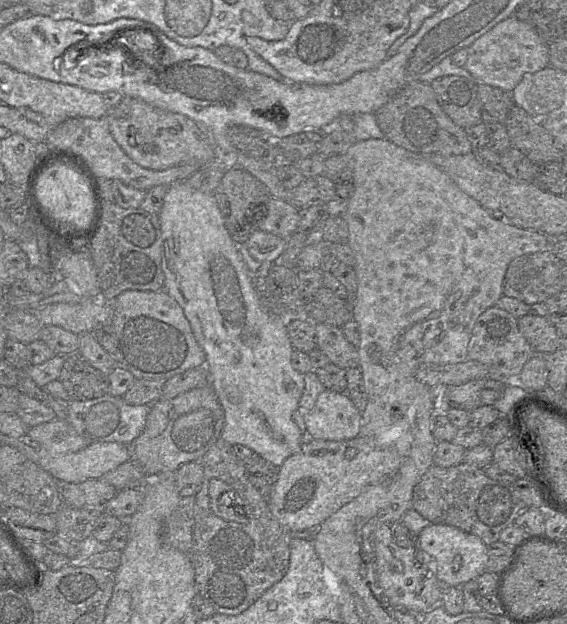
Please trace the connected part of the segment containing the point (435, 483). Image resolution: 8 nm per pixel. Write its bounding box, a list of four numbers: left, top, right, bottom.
[412,462,526,545]

